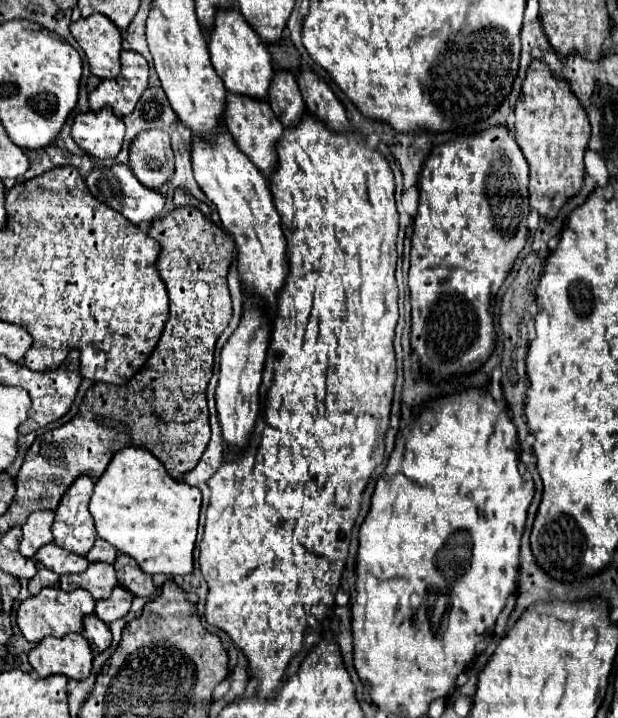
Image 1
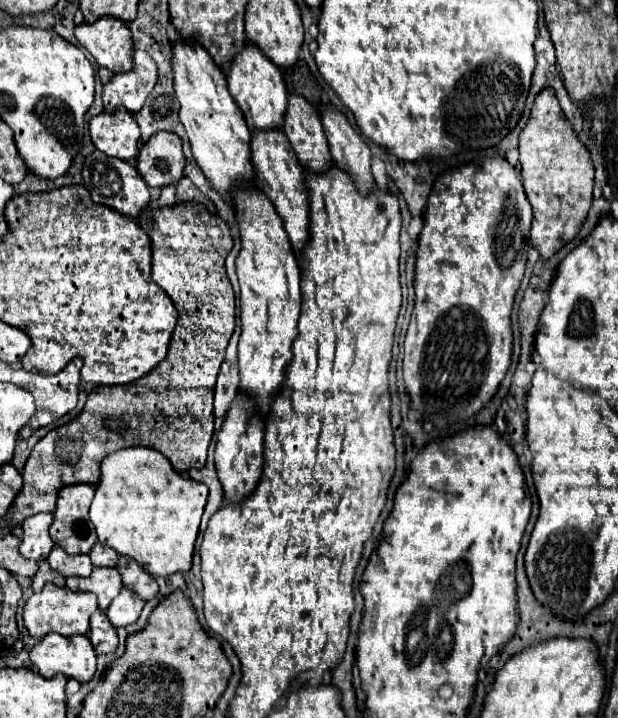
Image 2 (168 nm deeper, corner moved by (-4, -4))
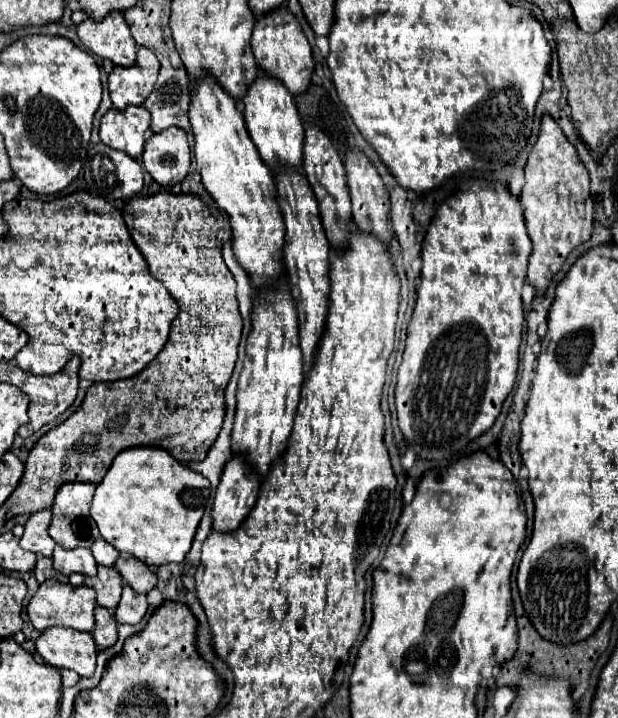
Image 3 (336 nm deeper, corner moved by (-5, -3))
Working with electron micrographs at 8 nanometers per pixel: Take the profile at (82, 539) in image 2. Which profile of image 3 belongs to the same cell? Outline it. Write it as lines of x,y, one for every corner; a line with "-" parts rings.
68,482
56,492
56,500
52,506
52,522
50,522
48,532
56,540
56,544
60,544
66,550
72,550
78,546
90,548
94,544
94,540
100,538
96,522
90,518
90,512
88,512
94,488
96,486
90,482

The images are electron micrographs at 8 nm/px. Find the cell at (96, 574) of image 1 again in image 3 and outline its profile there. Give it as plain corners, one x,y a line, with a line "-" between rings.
98,566
98,574
94,578
74,574
74,576
70,576
70,582
74,586
86,584
86,586
94,588
96,594
98,594
98,604
108,608
110,612
114,612
116,604
120,602
120,594
122,594
122,586
124,586
124,580
114,566
110,566
110,568

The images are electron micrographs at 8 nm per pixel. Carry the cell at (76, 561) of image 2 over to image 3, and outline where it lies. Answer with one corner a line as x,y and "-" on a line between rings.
60,546
54,548
54,568
62,572
64,576
70,576
74,572
84,576
96,576
96,560
90,552
90,548
76,548
76,550
64,550

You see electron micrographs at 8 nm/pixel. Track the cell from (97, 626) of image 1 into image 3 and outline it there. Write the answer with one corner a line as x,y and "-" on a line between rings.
102,606
96,608
96,626
92,630
92,636
96,640
96,646
102,650
114,646
114,642
118,638
118,624
116,624
114,616

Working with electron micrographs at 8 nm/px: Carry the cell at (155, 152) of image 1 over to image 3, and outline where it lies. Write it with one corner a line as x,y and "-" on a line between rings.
168,128
152,134
142,152
142,164
160,186
180,184
190,168
190,146
182,128

